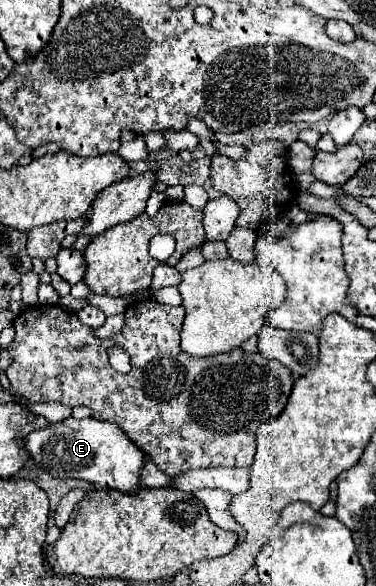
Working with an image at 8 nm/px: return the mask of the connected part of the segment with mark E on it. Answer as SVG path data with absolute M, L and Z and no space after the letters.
M69 417L63 423L29 433L23 445L29 451L31 461L53 477L75 477L93 485L101 485L103 489L117 489L123 493L139 491L139 471L145 457L131 445L131 441L127 441L127 437L123 437L123 431L115 423L93 417Z

